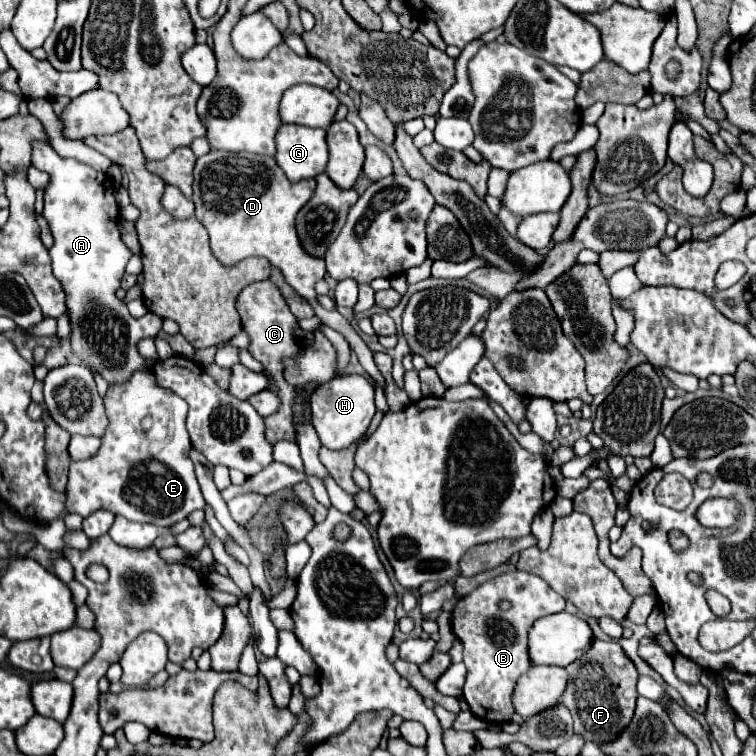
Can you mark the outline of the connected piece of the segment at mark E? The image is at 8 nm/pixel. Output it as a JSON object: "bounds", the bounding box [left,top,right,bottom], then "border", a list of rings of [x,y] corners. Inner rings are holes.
{"bounds":[65,371,205,527],"border":[[[135,371],[127,381],[119,385],[109,385],[103,397],[103,405],[109,425],[101,437],[99,451],[95,453],[95,457],[71,461],[69,465],[69,481],[65,489],[67,511],[75,511],[81,517],[87,517],[95,509],[107,509],[113,515],[123,515],[129,521],[169,527],[185,519],[191,511],[203,509],[205,499],[201,495],[201,487],[195,479],[193,463],[189,459],[191,441],[185,427],[187,403],[169,389],[155,385],[155,377],[151,371]]]}

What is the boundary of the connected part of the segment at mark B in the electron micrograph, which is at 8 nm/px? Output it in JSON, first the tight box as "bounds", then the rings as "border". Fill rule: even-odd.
{"bounds":[435,571,565,723],"border":[[[511,571],[497,575],[473,593],[461,597],[451,613],[451,627],[457,639],[463,643],[463,663],[451,665],[437,681],[435,687],[443,695],[465,695],[471,711],[487,723],[507,723],[515,713],[511,705],[511,693],[515,681],[525,673],[531,663],[527,657],[527,631],[535,619],[559,613],[565,609],[565,599],[555,593],[541,577]],[[501,601],[509,601],[511,607],[501,609]],[[467,667],[467,681],[465,681]]]}

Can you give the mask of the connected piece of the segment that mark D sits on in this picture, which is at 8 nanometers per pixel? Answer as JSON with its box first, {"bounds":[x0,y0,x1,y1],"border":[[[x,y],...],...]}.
{"bounds":[193,151,385,387],"border":[[[209,151],[195,161],[193,169],[195,217],[207,229],[215,257],[225,265],[233,265],[251,255],[269,259],[269,263],[283,273],[285,281],[313,307],[315,315],[347,339],[347,343],[359,357],[359,363],[373,377],[373,381],[385,387],[385,381],[375,367],[373,353],[351,327],[351,323],[341,313],[323,309],[317,301],[315,285],[325,275],[325,263],[307,255],[295,233],[295,215],[309,201],[313,189],[315,179],[291,183],[279,169],[275,159],[267,155]]]}

